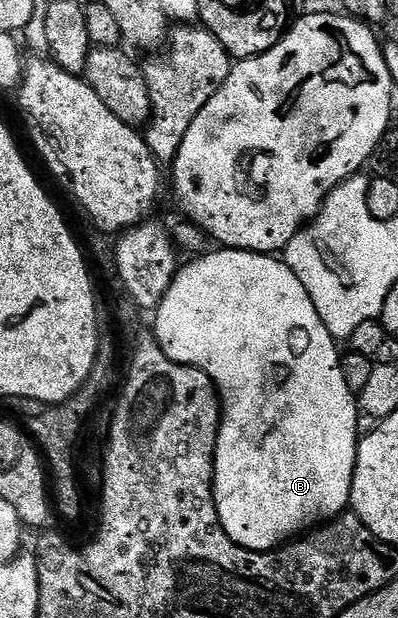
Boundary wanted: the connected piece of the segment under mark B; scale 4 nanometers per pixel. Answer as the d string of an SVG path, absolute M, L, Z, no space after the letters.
M216 248L207 254L201 254L193 257L189 266L181 265L177 269L176 277L172 279L170 288L166 292L166 296L160 301L160 305L154 311L156 317L156 330L154 329L154 337L160 346L166 352L166 356L170 360L174 360L183 366L193 366L202 372L206 372L206 376L210 376L210 380L216 386L216 392L220 396L220 431L218 432L218 440L216 441L216 473L214 475L214 497L216 499L216 511L222 520L222 528L228 533L233 540L240 546L245 546L247 550L257 552L271 552L277 548L283 547L289 540L295 539L297 536L303 535L305 532L311 531L313 528L319 527L321 524L327 524L333 518L340 517L349 509L352 501L352 477L354 476L354 468L356 467L356 448L358 445L358 398L352 394L350 388L346 386L343 380L343 372L340 367L342 357L341 351L336 351L338 346L337 339L330 336L330 332L322 324L322 320L318 316L318 312L314 308L314 304L310 300L310 296L306 292L306 288L302 288L302 282L294 276L294 272L279 257L271 254L255 254L249 250L229 250L227 248Z

